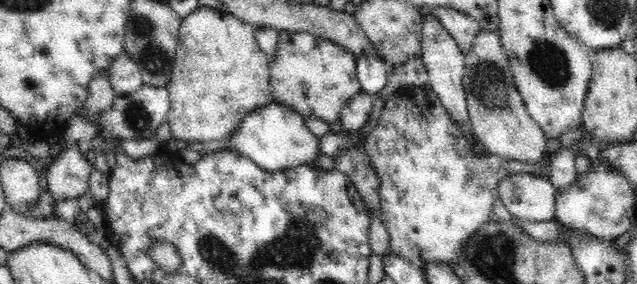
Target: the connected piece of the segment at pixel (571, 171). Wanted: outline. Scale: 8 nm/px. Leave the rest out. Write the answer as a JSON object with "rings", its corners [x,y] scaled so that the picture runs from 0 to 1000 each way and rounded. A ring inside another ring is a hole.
{"rings":[[[882,518],[871,542],[859,549],[863,585],[862,637],[870,651],[873,680],[887,673],[903,644],[907,595],[903,581],[904,539],[896,518]]]}

